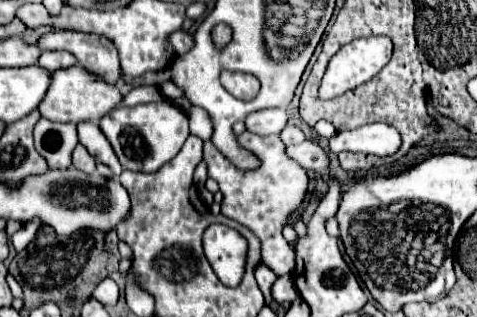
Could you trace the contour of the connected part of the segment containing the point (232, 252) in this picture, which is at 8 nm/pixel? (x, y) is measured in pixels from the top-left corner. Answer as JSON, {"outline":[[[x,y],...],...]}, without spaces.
{"outline":[[[212,224],[204,232],[203,248],[217,278],[225,286],[237,286],[245,272],[245,242],[241,235],[226,225]]]}

